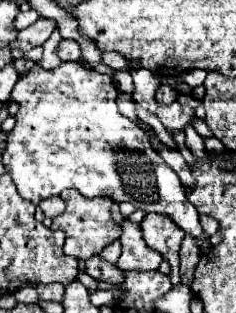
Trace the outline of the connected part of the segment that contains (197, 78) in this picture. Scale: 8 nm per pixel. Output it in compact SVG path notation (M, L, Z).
M189 70L187 74L183 74L183 80L189 84L189 86L201 86L205 82L205 76L207 72L205 70Z

